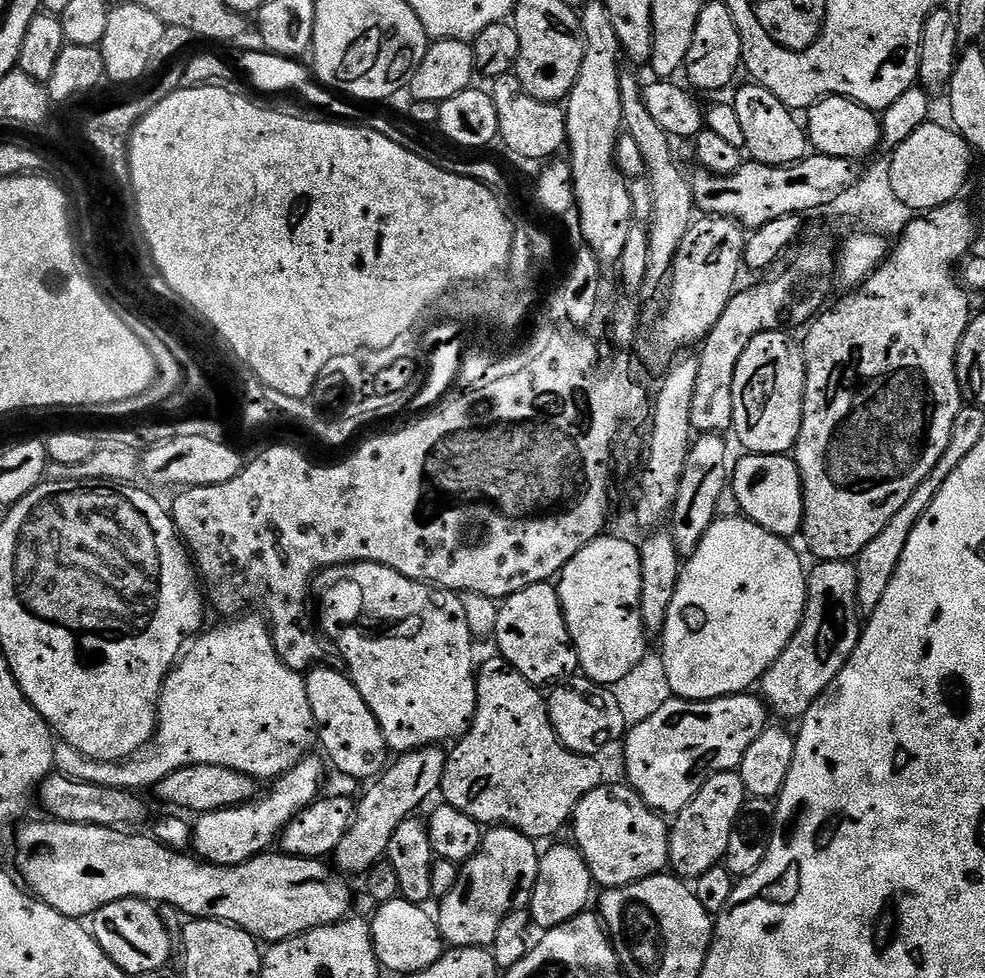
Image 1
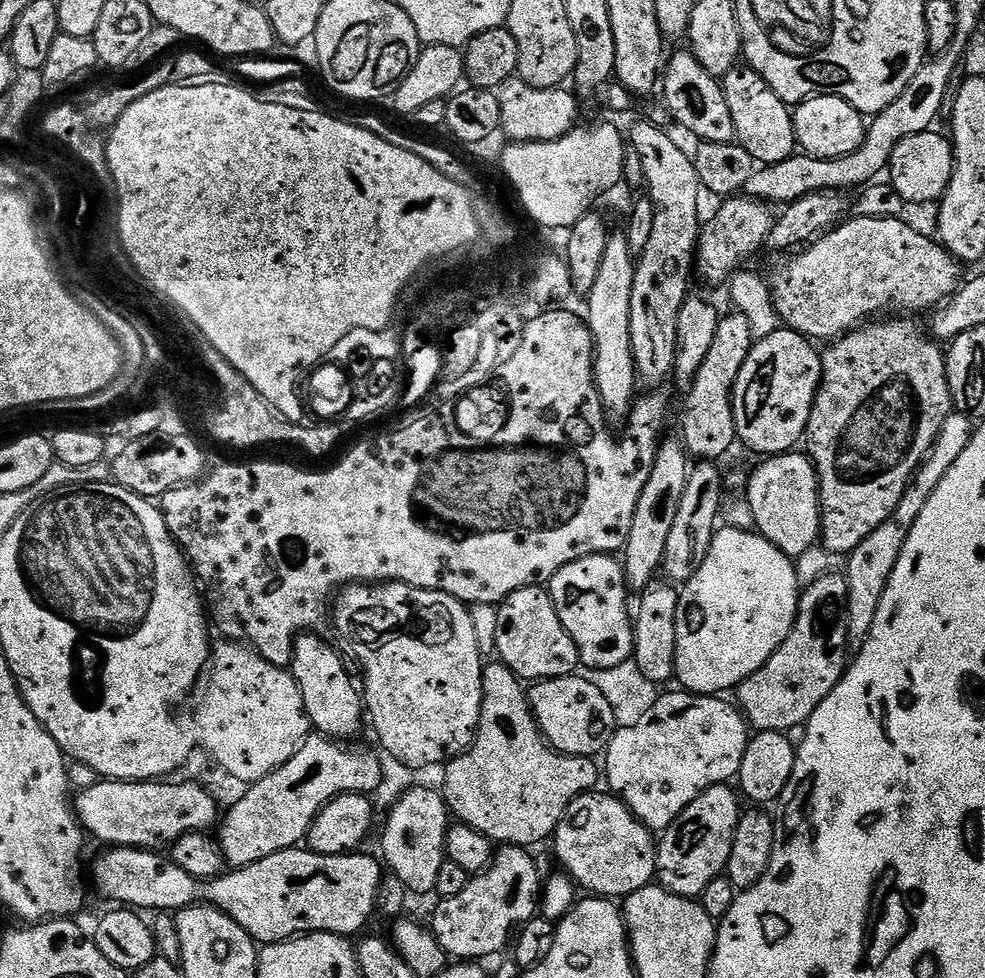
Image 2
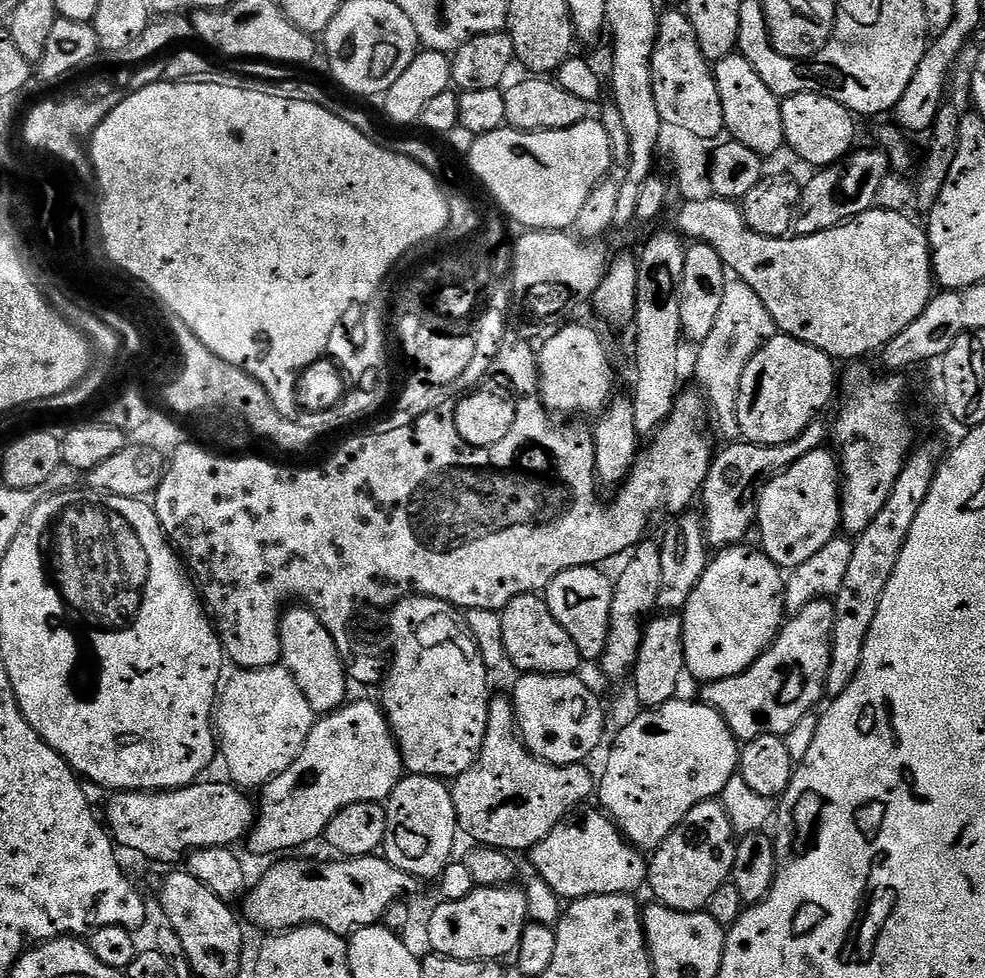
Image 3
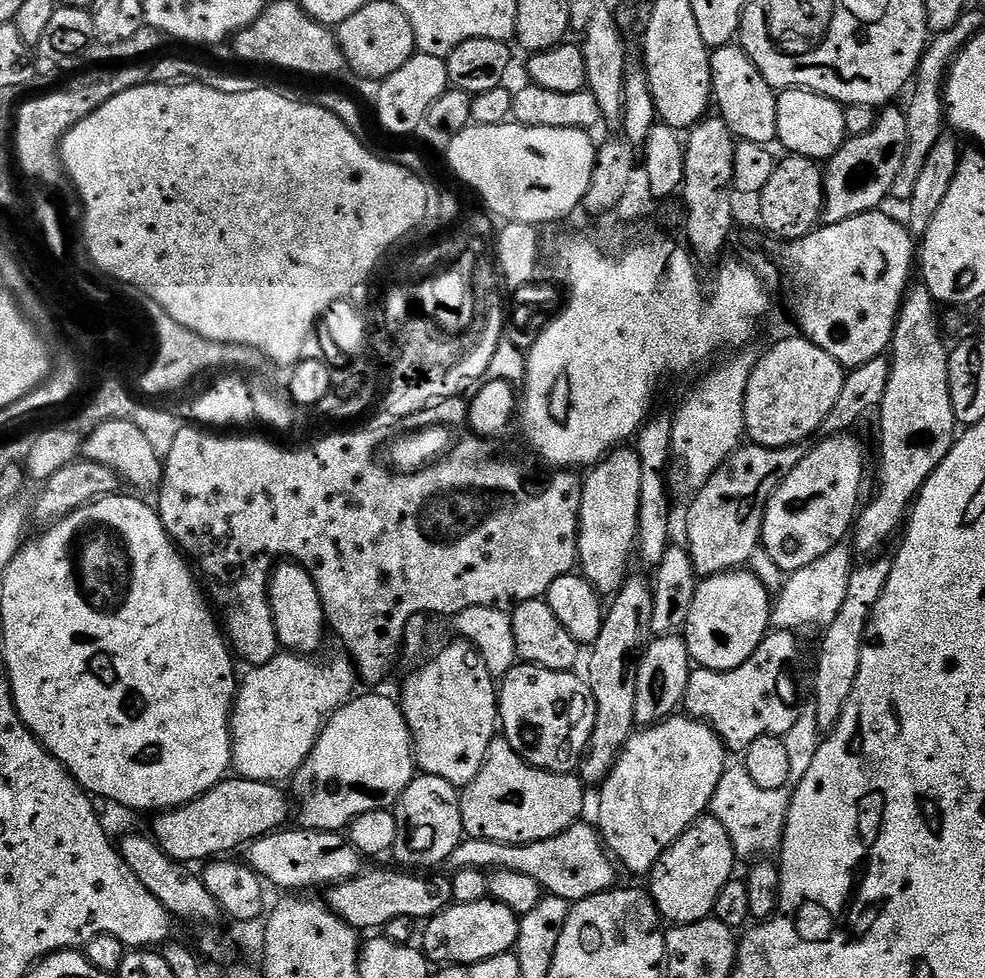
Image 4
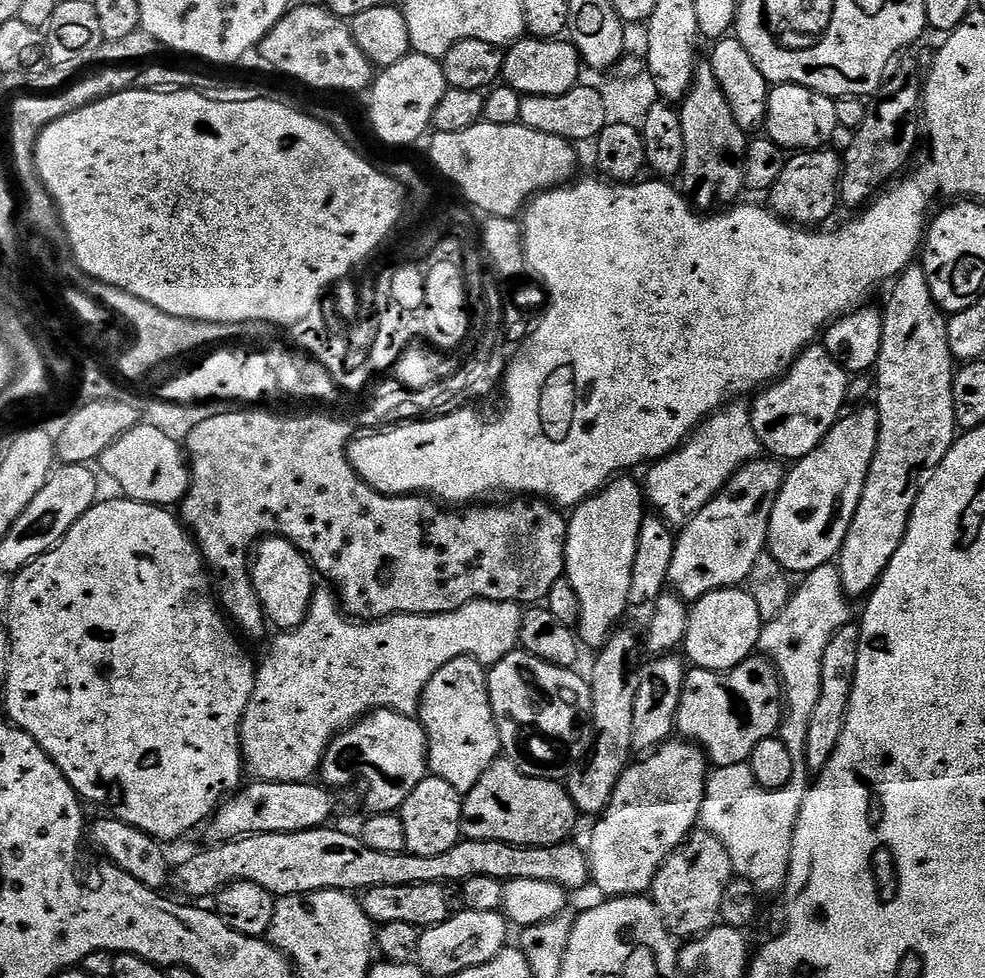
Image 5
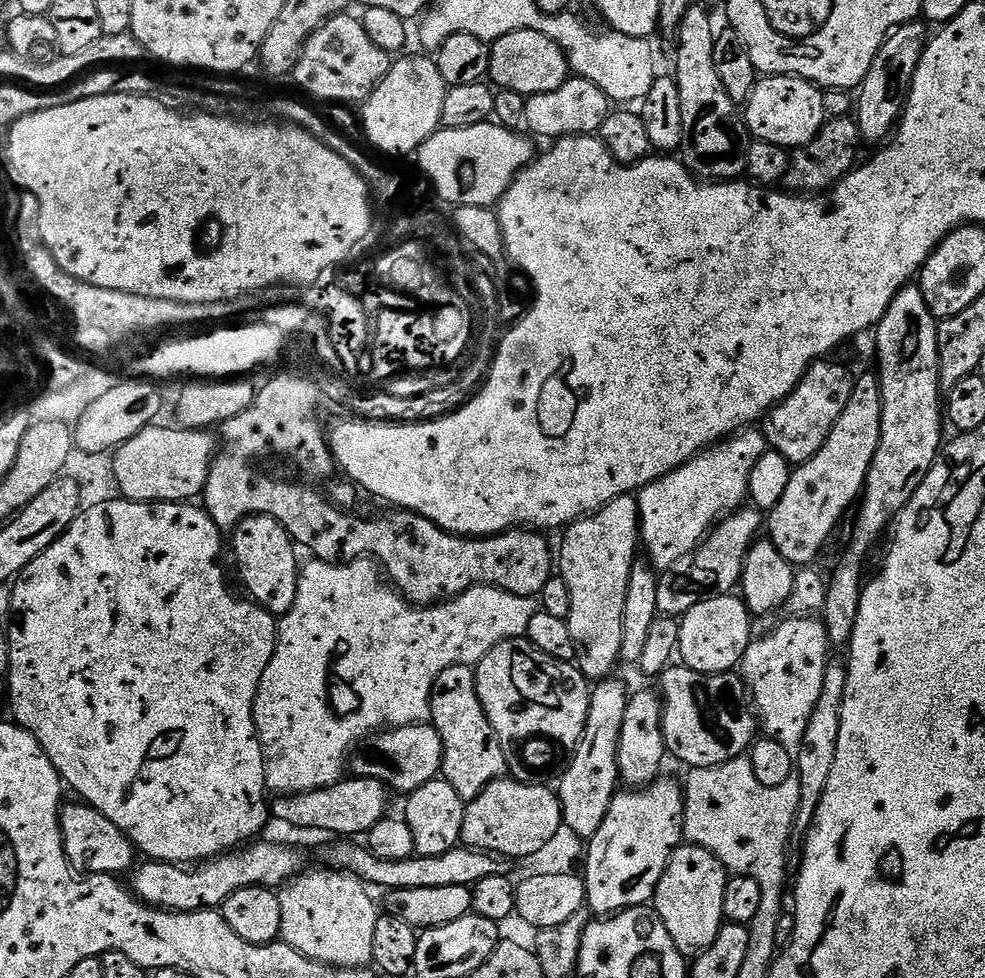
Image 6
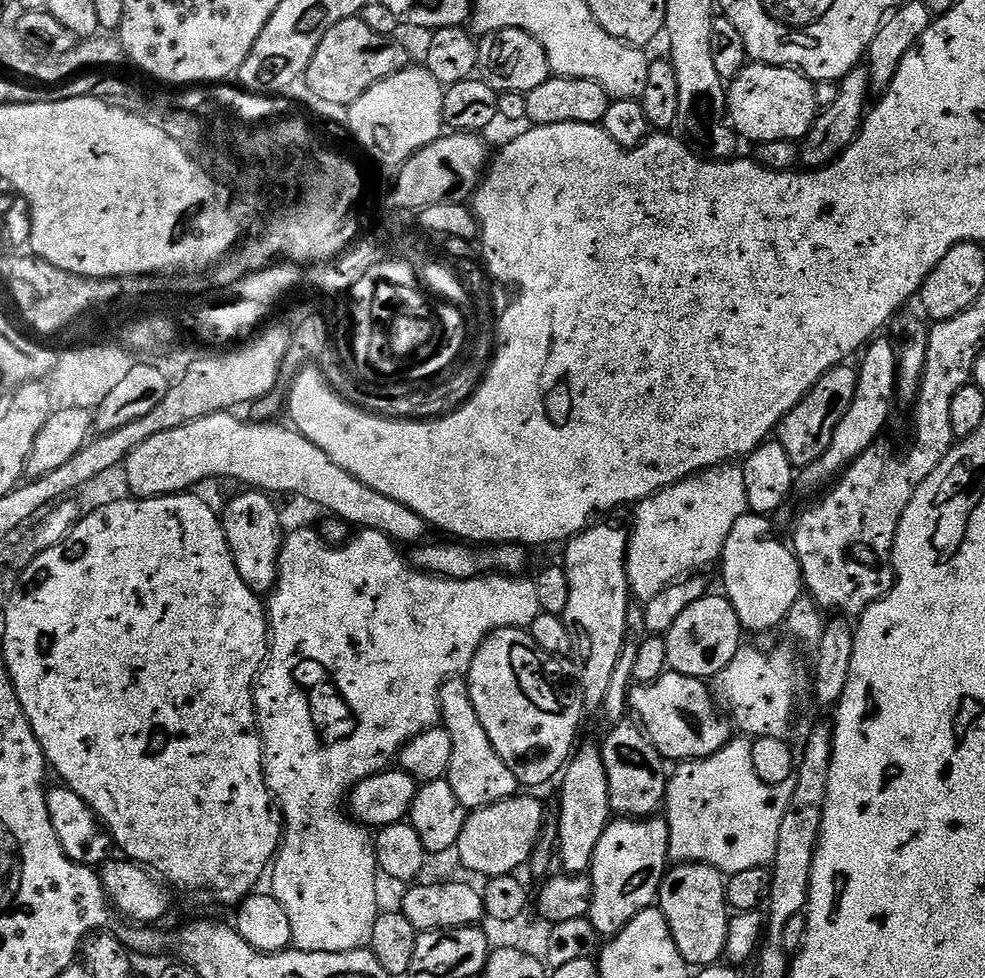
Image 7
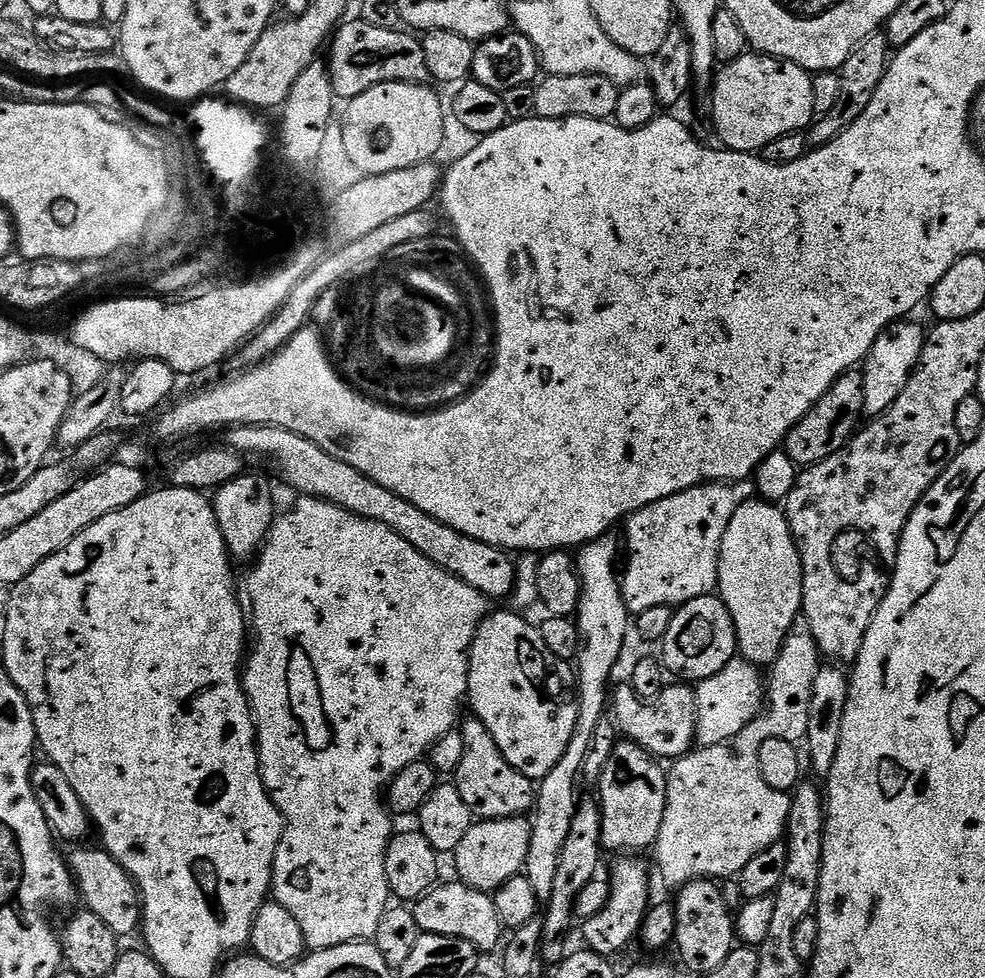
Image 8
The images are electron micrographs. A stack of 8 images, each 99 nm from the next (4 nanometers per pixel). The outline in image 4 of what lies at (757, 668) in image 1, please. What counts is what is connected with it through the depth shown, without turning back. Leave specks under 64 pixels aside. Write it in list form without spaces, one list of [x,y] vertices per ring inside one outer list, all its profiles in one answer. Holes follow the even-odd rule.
[[[749,570],[723,572],[701,579],[696,585],[694,606],[690,606],[690,618],[682,629],[688,654],[699,667],[729,672],[764,641],[770,631],[773,601],[764,584]]]

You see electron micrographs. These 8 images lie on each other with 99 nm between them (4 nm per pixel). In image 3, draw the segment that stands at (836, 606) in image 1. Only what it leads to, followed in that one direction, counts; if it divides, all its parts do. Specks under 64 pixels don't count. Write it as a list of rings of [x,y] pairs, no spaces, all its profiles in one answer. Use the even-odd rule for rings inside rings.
[[[825,598],[810,602],[810,606],[806,606],[802,611],[795,613],[791,618],[785,619],[783,628],[780,629],[776,639],[772,645],[760,655],[753,664],[742,674],[734,674],[730,678],[722,678],[721,680],[709,680],[703,685],[704,696],[703,703],[709,704],[714,710],[718,710],[718,714],[722,714],[722,718],[730,726],[730,730],[735,734],[737,741],[747,742],[758,738],[759,736],[782,736],[787,737],[788,732],[792,732],[804,719],[808,716],[808,711],[819,702],[825,699],[824,683],[826,682],[826,674],[830,670],[830,658],[832,657],[832,631],[834,630],[834,618],[836,617],[836,605],[831,599]]]

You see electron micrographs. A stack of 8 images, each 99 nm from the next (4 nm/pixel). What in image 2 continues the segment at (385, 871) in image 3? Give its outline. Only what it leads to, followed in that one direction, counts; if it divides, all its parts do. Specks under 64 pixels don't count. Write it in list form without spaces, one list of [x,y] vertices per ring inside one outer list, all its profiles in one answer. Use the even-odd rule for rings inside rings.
[[[297,846],[287,848],[278,854],[270,854],[270,858],[262,858],[262,862],[254,862],[245,868],[237,868],[235,870],[225,871],[223,874],[214,877],[213,880],[205,880],[203,883],[198,882],[190,874],[186,874],[186,870],[182,870],[182,866],[178,866],[167,855],[161,854],[156,850],[147,848],[113,848],[109,847],[96,860],[96,865],[92,868],[92,884],[96,888],[100,888],[100,892],[108,900],[117,900],[117,905],[127,906],[132,910],[145,910],[144,908],[153,908],[153,913],[161,912],[175,913],[182,908],[190,908],[193,904],[203,901],[217,908],[222,914],[226,914],[230,918],[234,918],[234,922],[238,922],[238,926],[242,926],[242,930],[246,930],[246,934],[250,934],[257,945],[267,946],[270,944],[280,944],[283,940],[295,940],[298,936],[306,936],[310,932],[329,932],[335,936],[355,937],[355,932],[360,932],[368,924],[368,919],[374,916],[376,912],[376,899],[378,898],[378,886],[382,875],[382,864],[379,859],[376,860],[372,856],[360,856],[361,854],[345,854],[343,856],[327,856],[326,854],[318,854],[317,852],[309,852],[307,847]]]

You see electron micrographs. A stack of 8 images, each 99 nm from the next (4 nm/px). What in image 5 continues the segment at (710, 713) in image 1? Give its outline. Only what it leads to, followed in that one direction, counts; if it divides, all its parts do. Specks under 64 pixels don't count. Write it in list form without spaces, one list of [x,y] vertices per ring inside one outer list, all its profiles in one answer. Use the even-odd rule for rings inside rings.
[[[669,738],[655,749],[647,758],[640,758],[635,762],[629,763],[628,769],[622,774],[622,778],[618,778],[618,786],[614,786],[614,794],[610,798],[610,802],[606,806],[606,810],[600,813],[596,824],[592,828],[592,837],[586,843],[586,852],[588,858],[588,866],[590,869],[590,880],[593,885],[597,884],[608,898],[615,898],[618,896],[639,896],[647,893],[652,887],[654,878],[658,874],[658,870],[664,864],[664,860],[673,850],[679,846],[697,827],[700,819],[700,811],[702,810],[702,802],[704,801],[704,791],[708,785],[708,778],[710,775],[710,765],[707,756],[701,748],[697,748],[695,744],[683,738]]]

